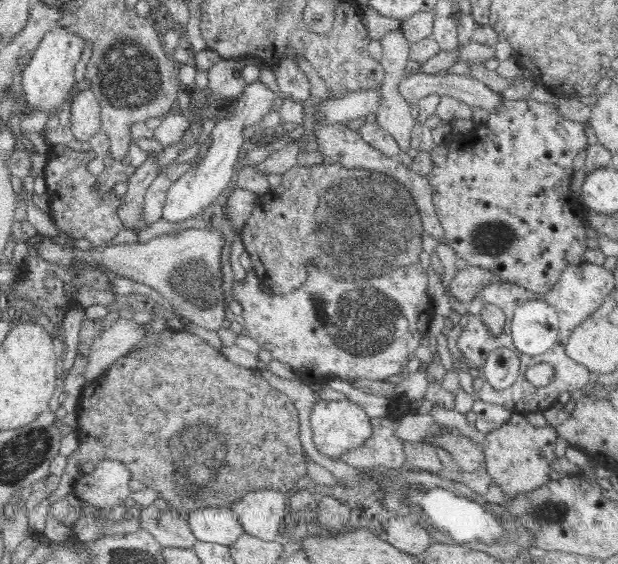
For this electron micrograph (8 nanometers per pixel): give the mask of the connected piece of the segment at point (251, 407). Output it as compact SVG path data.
M167 328L162 330L152 346L132 348L116 361L111 365L113 369L87 383L81 391L75 412L79 445L67 457L67 465L58 487L50 493L49 499L42 501L41 507L47 507L72 493L73 484L81 475L77 468L79 463L83 465L85 462L94 463L105 459L127 464L131 475L135 469L149 469L149 475L145 473L145 477L151 481L149 487L162 490L163 498L171 510L182 512L199 511L203 507L230 508L231 503L237 503L243 499L243 495L263 489L285 493L293 489L293 483L301 475L305 475L297 410L288 395L272 386L267 389L263 401L263 411L269 415L269 425L261 425L261 391L263 385L269 387L270 382L266 379L261 381L258 369L247 369L233 363L233 367L237 367L247 383L247 393L229 393L229 359L220 353L203 353L203 340L195 334L184 329L172 331Z

